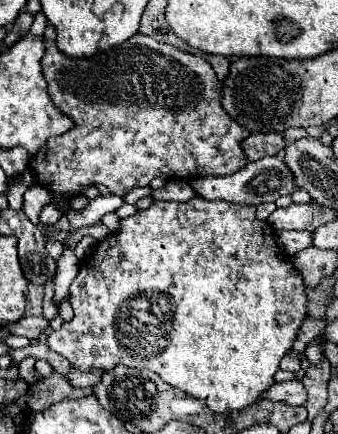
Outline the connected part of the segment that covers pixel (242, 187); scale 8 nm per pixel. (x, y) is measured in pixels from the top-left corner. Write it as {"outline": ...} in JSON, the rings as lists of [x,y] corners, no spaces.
{"outline":[[[266,156],[256,162],[248,162],[242,170],[238,170],[230,176],[196,178],[196,180],[192,180],[192,190],[204,200],[224,200],[224,202],[234,202],[234,204],[258,206],[262,202],[276,202],[284,194],[292,194],[292,190],[296,190],[296,184],[294,184],[292,172],[280,158]]]}

